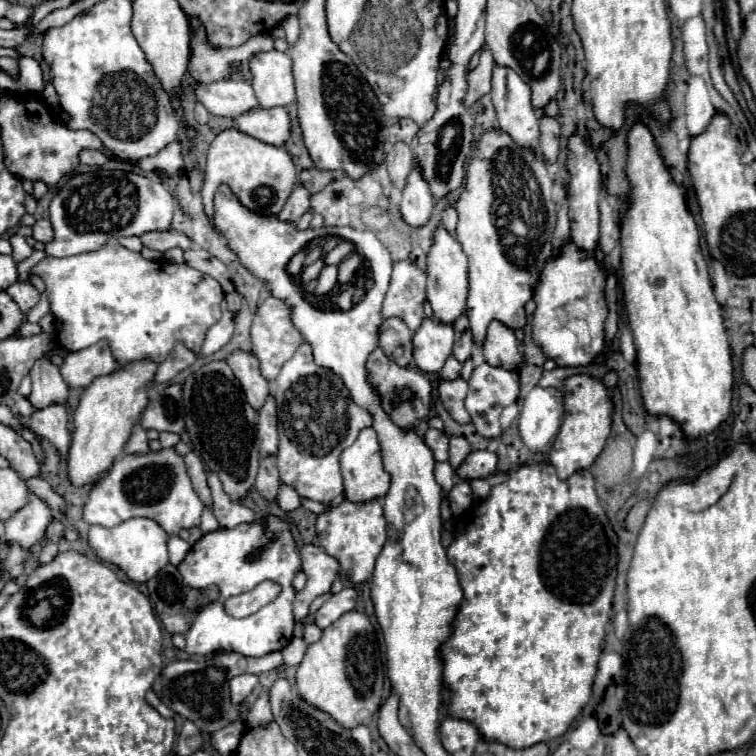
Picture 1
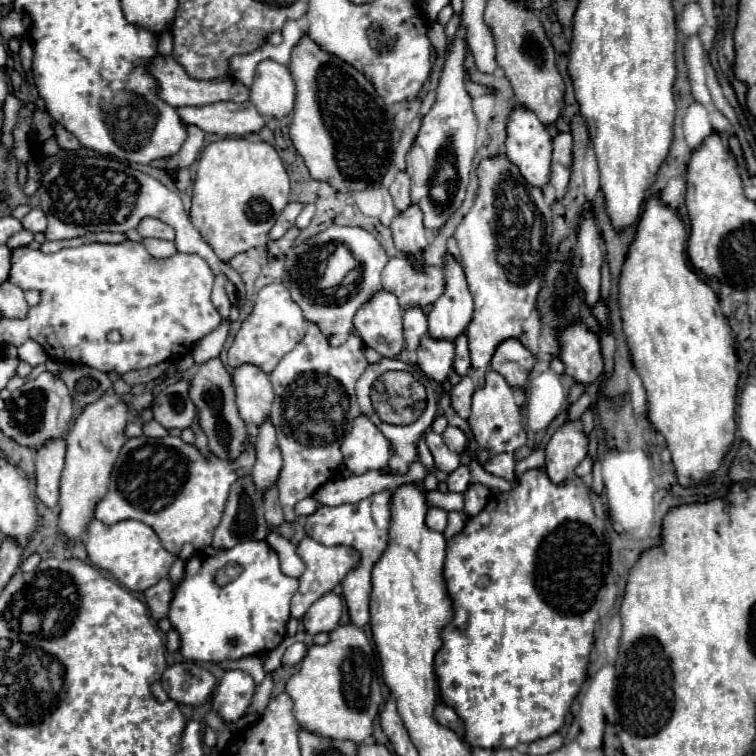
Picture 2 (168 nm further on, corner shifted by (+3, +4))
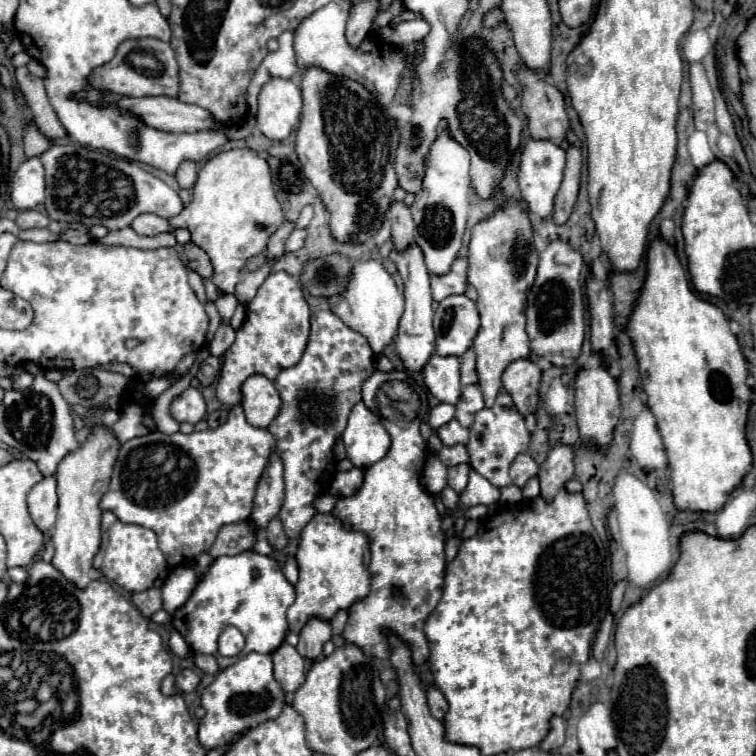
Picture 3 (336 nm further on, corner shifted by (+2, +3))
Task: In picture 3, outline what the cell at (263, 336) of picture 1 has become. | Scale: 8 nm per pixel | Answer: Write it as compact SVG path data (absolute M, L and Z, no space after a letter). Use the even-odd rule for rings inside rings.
M285 271L269 273L257 295L249 301L247 317L241 329L237 329L235 343L225 353L215 389L217 399L225 405L237 405L241 401L241 385L247 377L265 375L267 379L275 379L279 371L297 365L309 339L309 317L311 309L303 297L299 281Z

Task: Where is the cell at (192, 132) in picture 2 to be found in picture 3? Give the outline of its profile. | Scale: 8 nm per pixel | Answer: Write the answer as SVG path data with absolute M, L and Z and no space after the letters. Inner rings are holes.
M181 163L175 177L177 177L181 189L191 189L195 179L197 179L197 165L195 163Z

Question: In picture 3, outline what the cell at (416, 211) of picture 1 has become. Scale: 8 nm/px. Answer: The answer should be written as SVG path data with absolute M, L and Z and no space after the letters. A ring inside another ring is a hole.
M417 245L409 247L405 255L397 255L397 251L391 251L389 259L397 263L397 271L405 281L405 313L399 321L399 329L395 335L395 353L403 361L407 371L423 371L429 357L435 353L435 331L433 331L433 297L429 289L431 275L425 271L425 261L421 259L421 251L417 251Z

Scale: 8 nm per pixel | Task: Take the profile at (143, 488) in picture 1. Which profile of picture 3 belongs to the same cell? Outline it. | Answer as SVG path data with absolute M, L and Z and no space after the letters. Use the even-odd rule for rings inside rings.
M235 405L229 411L229 417L217 429L193 431L189 435L173 433L165 435L153 431L149 435L131 439L121 445L119 457L111 475L109 491L101 499L103 511L113 511L123 523L135 523L155 531L159 549L167 555L167 563L171 567L191 565L197 555L207 553L223 525L245 521L253 509L253 497L257 491L257 483L263 475L263 469L269 463L269 457L275 449L275 437L267 429L251 427L243 415L243 407ZM151 453L151 467L143 473L143 459Z

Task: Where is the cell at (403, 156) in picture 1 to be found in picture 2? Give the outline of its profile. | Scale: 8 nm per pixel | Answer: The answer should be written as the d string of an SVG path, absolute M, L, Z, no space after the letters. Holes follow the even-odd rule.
M404 170L396 172L394 182L390 184L390 194L394 198L396 210L406 210L410 204L410 176Z

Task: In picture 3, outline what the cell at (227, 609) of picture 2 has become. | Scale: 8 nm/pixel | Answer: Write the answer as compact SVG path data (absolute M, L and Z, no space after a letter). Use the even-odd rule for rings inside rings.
M245 551L245 555L215 559L193 595L173 615L173 627L185 637L195 653L215 655L219 671L227 669L239 657L251 651L273 653L287 635L287 607L295 601L295 587L283 577L275 559ZM227 625L235 625L247 639L245 649L237 657L221 657L217 653L217 637Z

